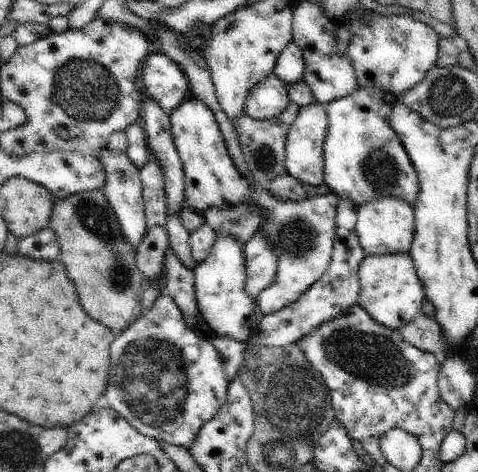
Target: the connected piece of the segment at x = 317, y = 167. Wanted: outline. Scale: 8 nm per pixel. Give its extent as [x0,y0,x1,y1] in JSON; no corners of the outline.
[285,102,328,186]

